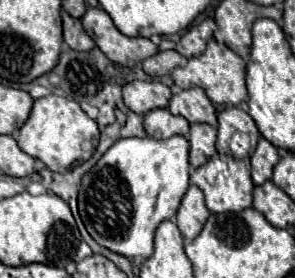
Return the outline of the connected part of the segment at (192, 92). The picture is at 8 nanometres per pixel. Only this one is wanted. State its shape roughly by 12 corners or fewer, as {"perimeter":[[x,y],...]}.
{"perimeter":[[203,88],[171,98],[169,110],[191,124],[217,126],[215,104]]}

